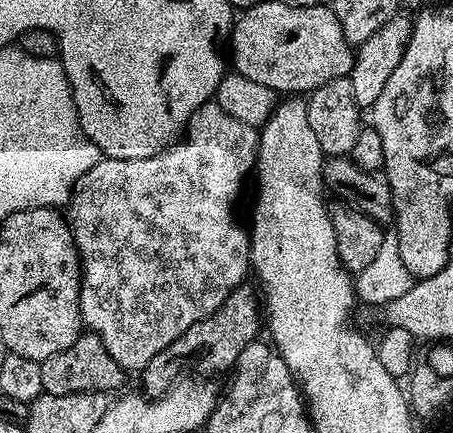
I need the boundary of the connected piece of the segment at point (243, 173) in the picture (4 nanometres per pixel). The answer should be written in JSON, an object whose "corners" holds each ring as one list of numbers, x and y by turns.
{"corners":[[215,102,203,104,190,119,182,133,182,138,168,148,163,148,150,158,134,158,119,160,118,158,101,158,96,165,91,166,86,174,78,178,73,186,72,197,66,205,66,219,72,227,72,237,80,255,80,318,83,327,91,335,96,336,106,346,110,358,118,362,129,373,139,373,154,358,154,354,162,354,174,338,186,334,194,322,202,322,210,314,214,314,226,302,226,298,235,288,245,283,244,275,249,275,248,242,250,232,247,227,240,225,236,217,236,203,240,200,240,191,244,188,244,179,253,175,256,167,256,147,260,145,260,136,253,125,238,122]]}

